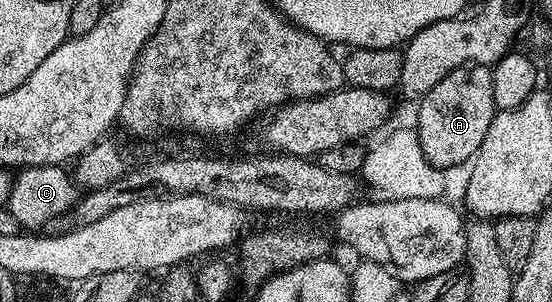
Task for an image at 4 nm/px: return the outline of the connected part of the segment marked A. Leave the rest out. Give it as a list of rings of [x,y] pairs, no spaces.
[[[468,65],[453,69],[449,77],[437,81],[437,85],[433,85],[433,89],[429,89],[429,93],[418,100],[417,107],[419,116],[413,122],[413,127],[419,132],[421,149],[432,165],[448,169],[474,160],[497,110],[493,101],[491,67]]]

